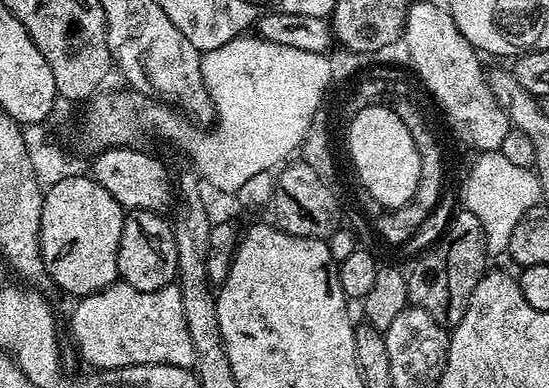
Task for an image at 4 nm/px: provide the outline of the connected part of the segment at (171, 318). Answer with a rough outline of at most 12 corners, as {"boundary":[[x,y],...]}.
{"boundary":[[121,282],[77,301],[70,332],[94,370],[193,369],[177,283]]}

